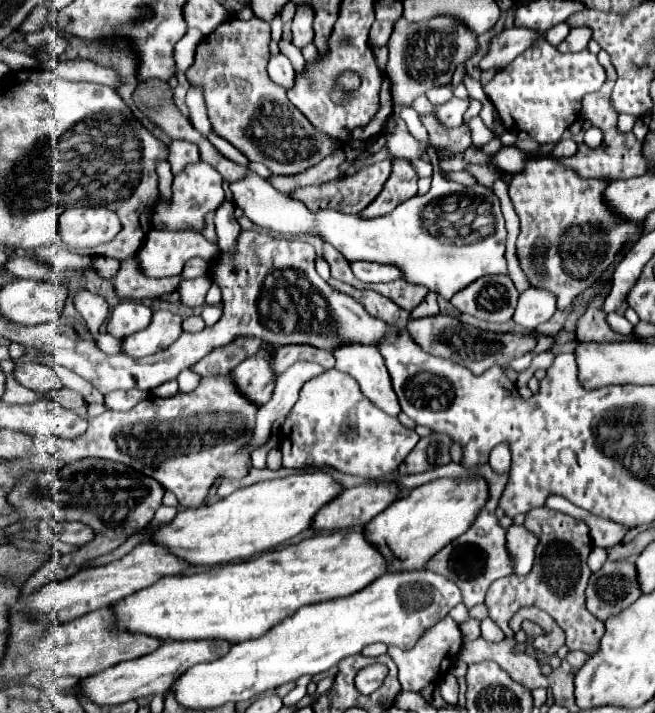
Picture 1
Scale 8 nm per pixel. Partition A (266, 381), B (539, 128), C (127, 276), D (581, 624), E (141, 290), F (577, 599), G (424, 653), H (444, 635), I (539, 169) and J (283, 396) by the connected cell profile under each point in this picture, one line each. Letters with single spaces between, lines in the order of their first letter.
A
B
C E
D F
G H
I
J

